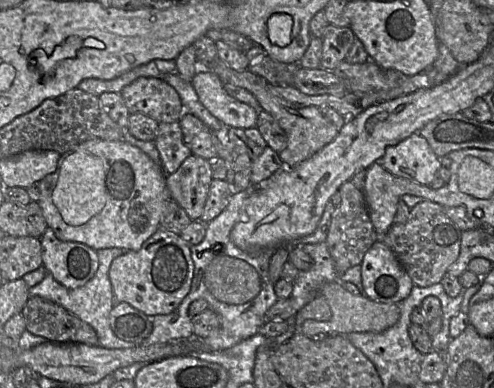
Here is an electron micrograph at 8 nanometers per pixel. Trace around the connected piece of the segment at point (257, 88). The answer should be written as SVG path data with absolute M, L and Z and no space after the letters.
M218 59L207 65L210 66L210 71L218 76L223 85L230 84L251 92L256 97L260 109L270 113L277 120L287 136L287 147L279 153L283 167L295 167L332 142L338 135L339 128L321 114L319 107L292 104L283 98L273 95L268 90L269 82L265 78L248 70L236 71Z

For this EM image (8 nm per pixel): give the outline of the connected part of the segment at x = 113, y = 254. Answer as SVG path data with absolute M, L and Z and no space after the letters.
M106 248L97 251L99 266L94 277L85 285L78 288L70 289L60 284L52 275L46 274L44 279L30 288L30 296L39 296L48 301L54 302L68 312L78 317L83 322L89 324L95 331L98 337L98 346L109 349L131 348L137 344L118 338L109 325L109 314L116 300L114 298L112 285L109 279L109 267L112 261L126 253L126 250L120 248Z

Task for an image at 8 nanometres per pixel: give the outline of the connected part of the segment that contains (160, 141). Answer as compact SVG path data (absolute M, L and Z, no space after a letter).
M179 122L158 123L158 131L154 144L160 156L164 173L174 173L192 152L184 143Z

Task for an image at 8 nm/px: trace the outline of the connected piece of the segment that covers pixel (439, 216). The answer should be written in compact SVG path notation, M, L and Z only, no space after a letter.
M423 200L410 210L405 223L394 223L384 241L392 249L413 284L427 287L440 283L460 252L462 231L445 215L444 207Z

